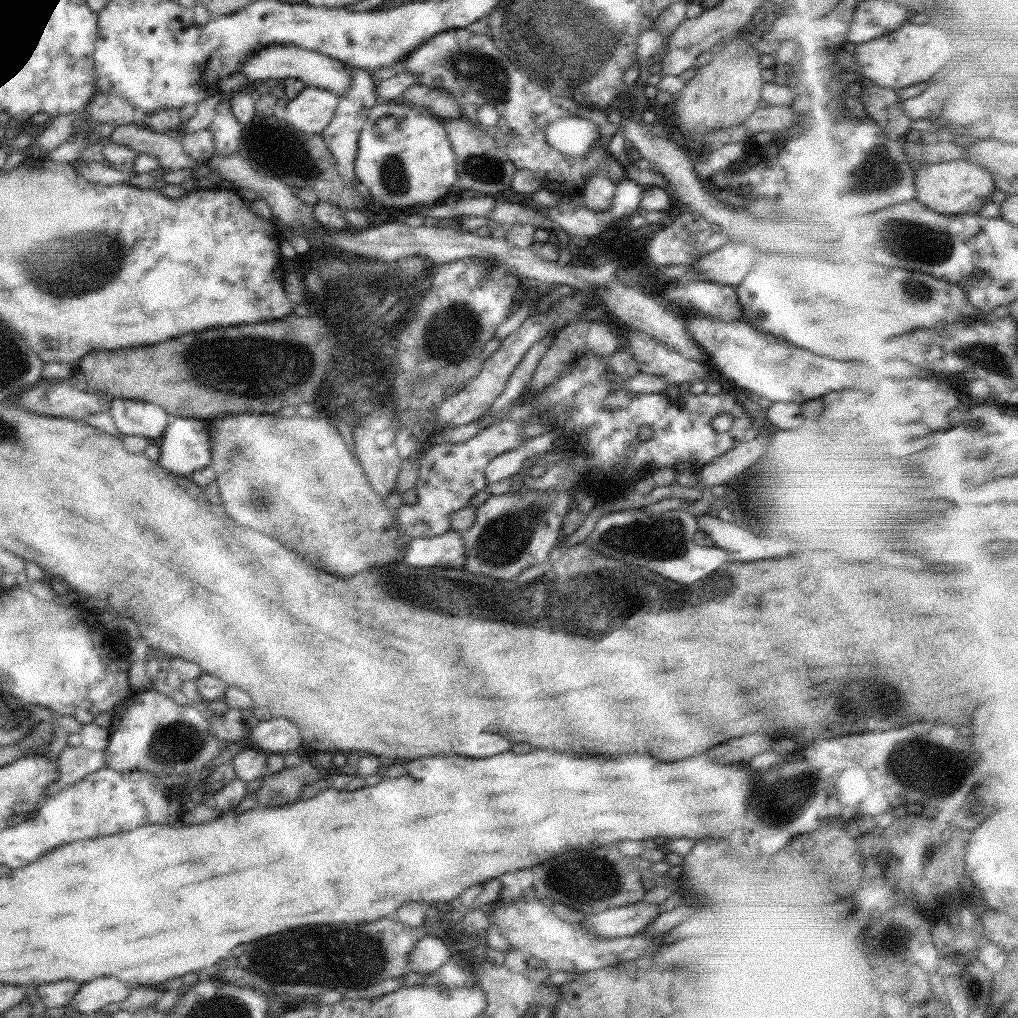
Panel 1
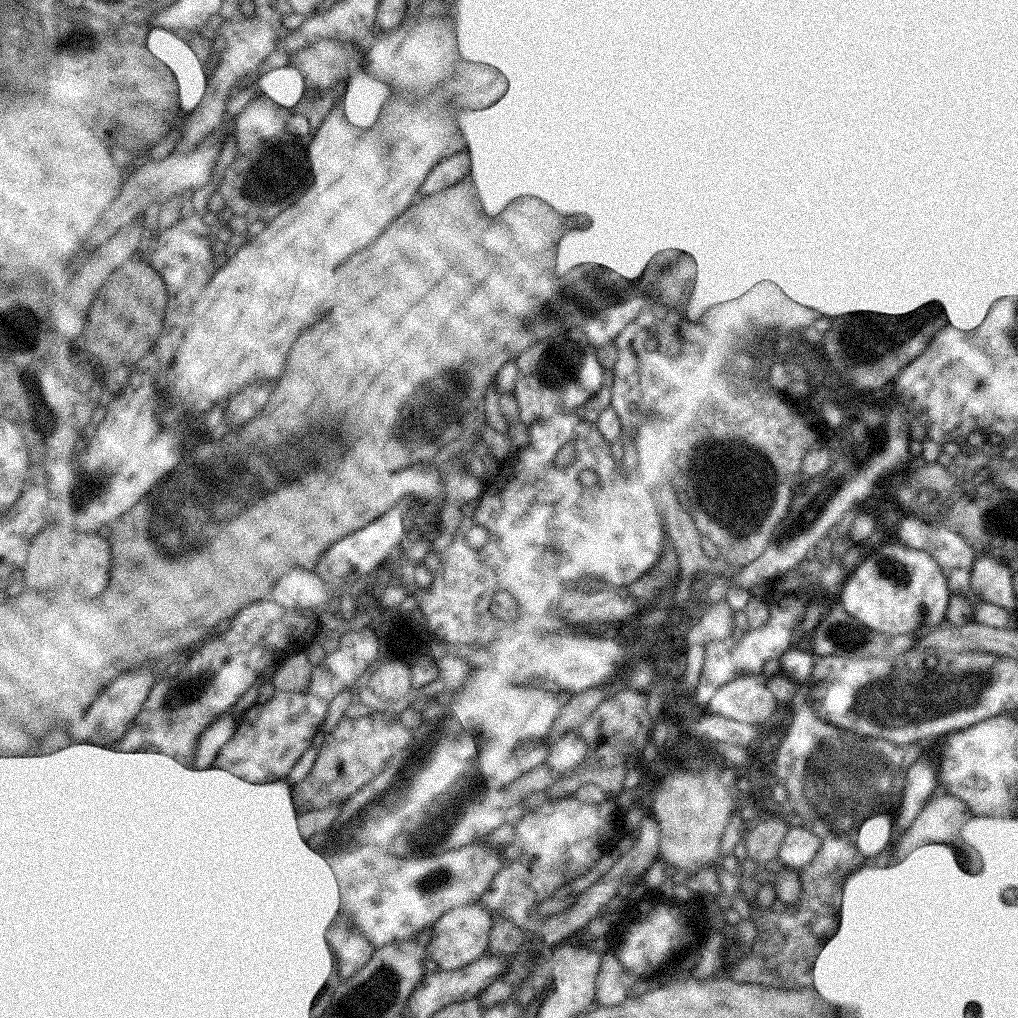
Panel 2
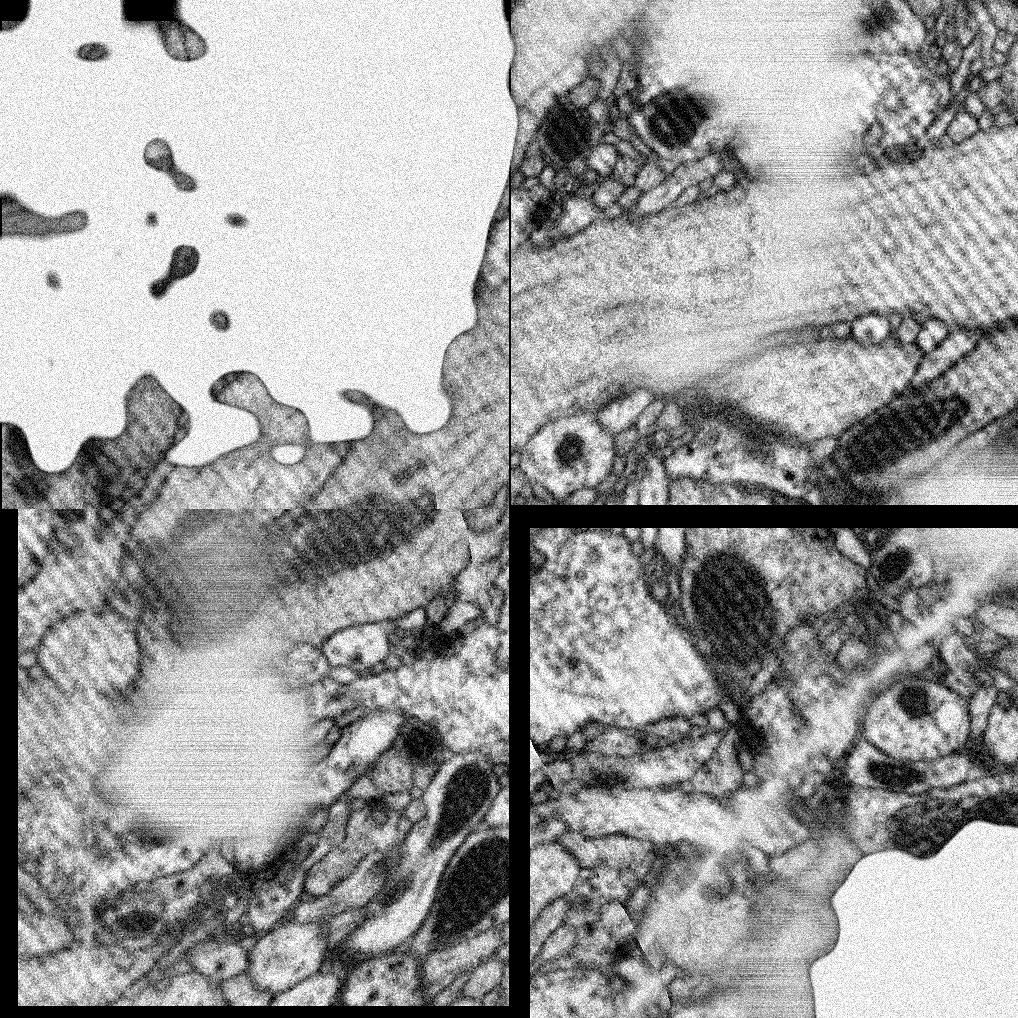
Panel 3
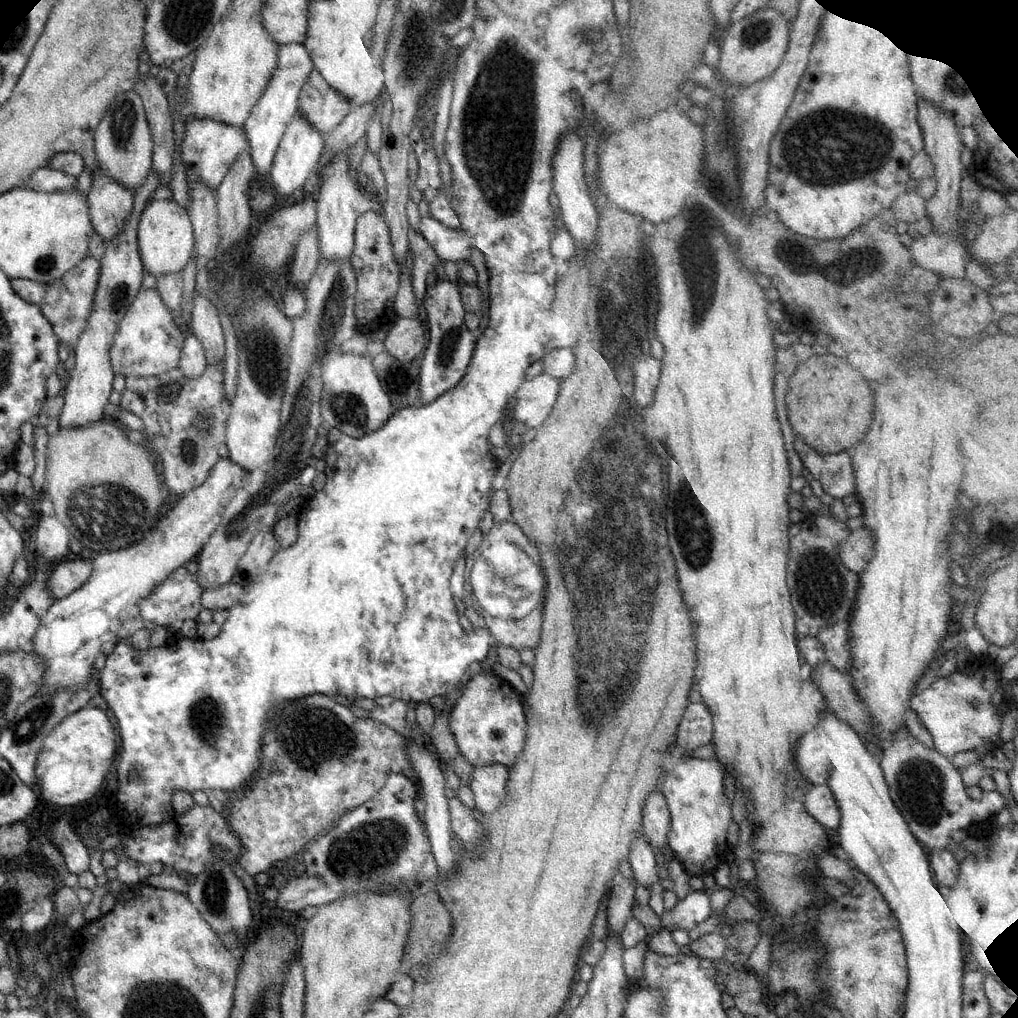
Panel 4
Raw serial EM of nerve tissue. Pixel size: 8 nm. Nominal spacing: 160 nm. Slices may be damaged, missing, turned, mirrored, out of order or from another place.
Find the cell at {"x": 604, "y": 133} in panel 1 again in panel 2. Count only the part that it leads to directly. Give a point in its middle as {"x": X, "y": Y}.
{"x": 906, "y": 699}

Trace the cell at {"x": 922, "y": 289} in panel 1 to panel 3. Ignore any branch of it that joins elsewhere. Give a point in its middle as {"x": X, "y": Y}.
{"x": 491, "y": 874}

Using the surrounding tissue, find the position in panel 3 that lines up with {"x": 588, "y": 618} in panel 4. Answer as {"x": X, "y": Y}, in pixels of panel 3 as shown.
{"x": 436, "y": 455}

